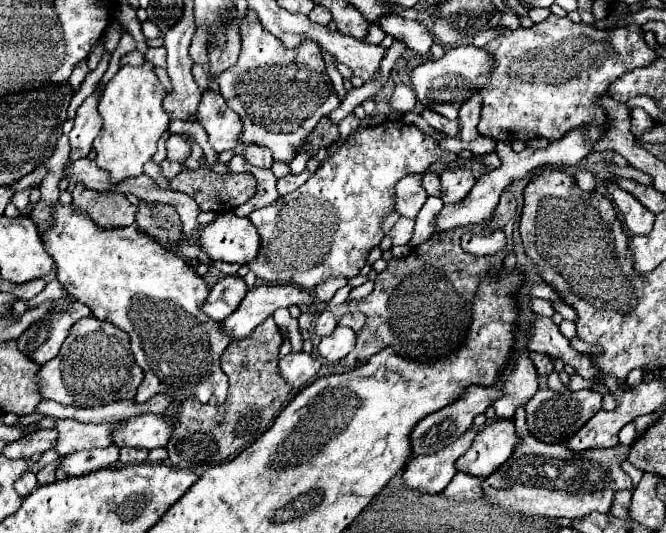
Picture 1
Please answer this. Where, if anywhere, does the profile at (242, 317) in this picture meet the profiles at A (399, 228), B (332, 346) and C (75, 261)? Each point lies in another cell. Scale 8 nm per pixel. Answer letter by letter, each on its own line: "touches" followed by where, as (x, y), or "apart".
A: apart
B: apart
C: touches (225, 332)

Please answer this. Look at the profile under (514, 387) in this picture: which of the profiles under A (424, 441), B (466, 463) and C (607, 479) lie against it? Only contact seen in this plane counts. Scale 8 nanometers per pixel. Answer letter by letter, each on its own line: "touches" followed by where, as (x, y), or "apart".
A: touches (500, 397)
B: touches (506, 419)
C: touches (515, 411)

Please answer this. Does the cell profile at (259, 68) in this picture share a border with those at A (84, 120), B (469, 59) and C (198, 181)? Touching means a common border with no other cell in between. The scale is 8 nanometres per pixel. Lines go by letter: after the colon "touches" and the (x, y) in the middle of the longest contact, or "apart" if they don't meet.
A: apart
B: apart
C: apart

